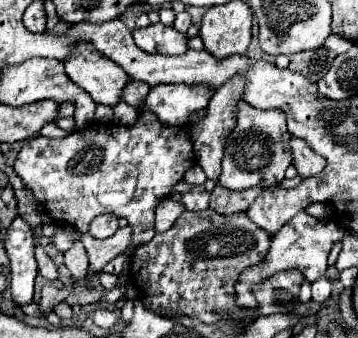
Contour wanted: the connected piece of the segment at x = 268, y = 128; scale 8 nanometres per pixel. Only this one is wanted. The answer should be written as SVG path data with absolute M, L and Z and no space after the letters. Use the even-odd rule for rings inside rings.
M240 100L236 104L236 126L226 142L218 184L228 190L246 190L252 186L270 188L284 180L284 172L292 164L292 150L288 150L290 140L292 134L288 134L282 110L258 110Z

